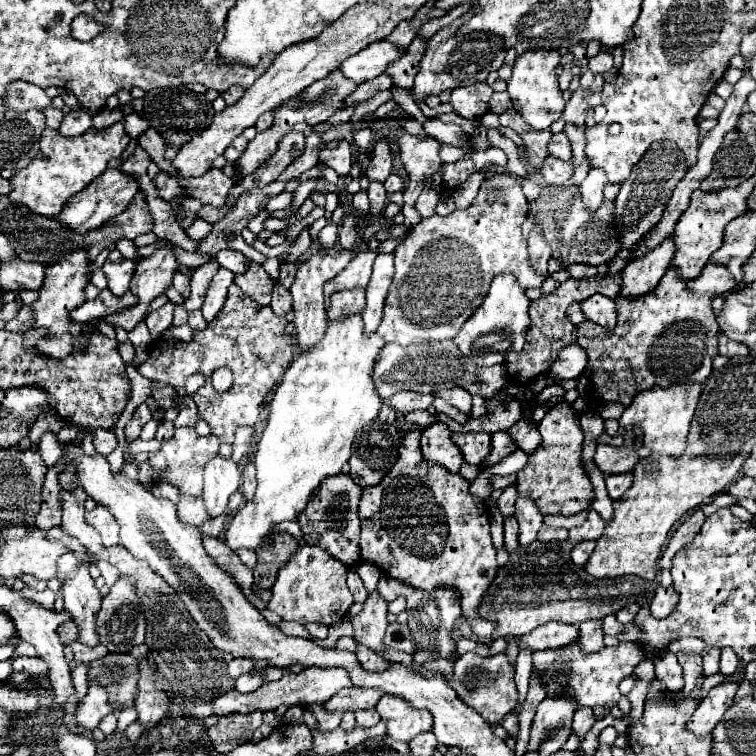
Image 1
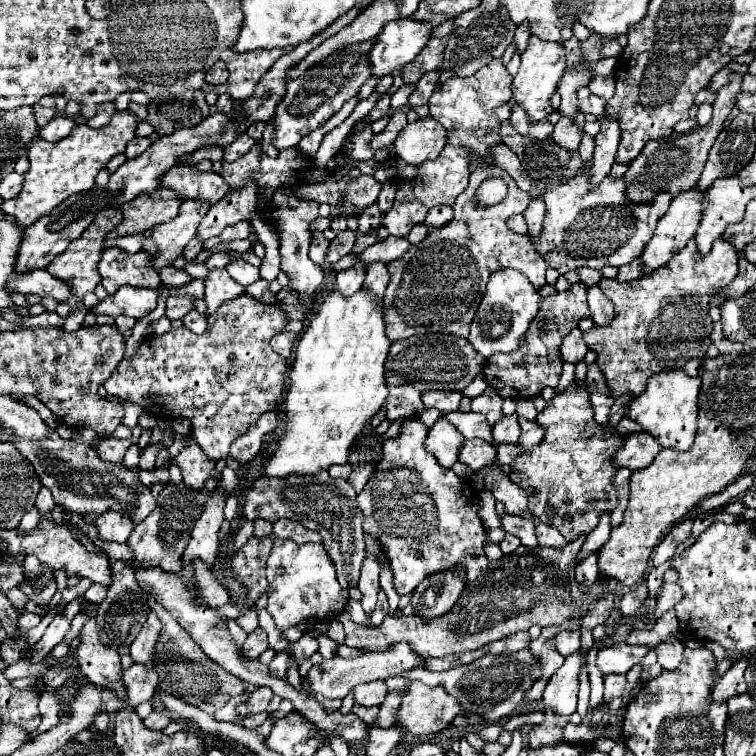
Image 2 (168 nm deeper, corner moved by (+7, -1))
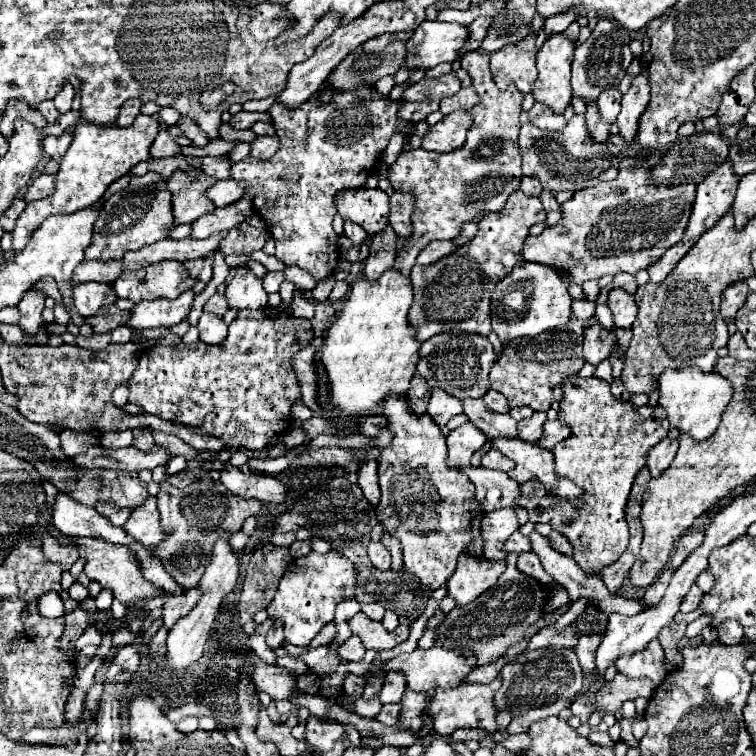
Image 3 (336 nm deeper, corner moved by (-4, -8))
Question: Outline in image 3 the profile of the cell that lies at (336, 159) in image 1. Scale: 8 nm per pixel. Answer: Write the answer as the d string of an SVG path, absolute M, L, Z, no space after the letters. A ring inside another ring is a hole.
M482 50L468 52L462 56L462 68L470 72L472 76L472 86L480 94L480 104L470 110L470 116L474 120L467 132L466 146L452 152L452 154L434 154L426 150L404 150L398 156L398 162L390 166L388 180L394 186L394 190L400 192L412 192L416 196L416 208L414 208L414 234L408 238L402 248L398 250L398 258L394 262L394 268L400 272L410 272L410 268L416 264L418 252L430 244L432 240L452 240L460 234L460 226L464 222L480 222L484 214L490 212L500 212L512 192L520 188L522 180L522 156L520 156L520 146L518 146L518 136L520 136L520 112L522 112L522 96L516 92L516 88L508 88L500 92L490 76L488 70L488 54Z

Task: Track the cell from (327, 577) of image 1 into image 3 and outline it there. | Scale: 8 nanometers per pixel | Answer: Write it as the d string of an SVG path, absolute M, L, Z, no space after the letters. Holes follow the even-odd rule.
M336 550L328 554L310 552L308 556L296 558L284 572L274 600L268 606L270 618L284 620L286 642L296 646L310 646L314 636L334 620L334 608L342 598L352 598L356 594L358 570L356 566Z

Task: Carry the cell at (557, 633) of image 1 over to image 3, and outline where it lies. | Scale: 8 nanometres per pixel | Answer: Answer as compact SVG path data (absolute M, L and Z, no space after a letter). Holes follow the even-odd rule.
M582 636L578 646L574 648L578 660L580 660L580 666L584 670L584 674L592 674L596 670L596 662L594 662L594 656L596 656L596 648L600 646L602 638L600 636Z

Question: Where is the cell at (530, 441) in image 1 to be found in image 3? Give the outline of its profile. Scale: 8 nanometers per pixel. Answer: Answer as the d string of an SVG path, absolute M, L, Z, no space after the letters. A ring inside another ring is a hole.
M548 420L544 424L544 434L540 438L540 444L544 450L552 450L558 442L562 442L564 438L568 438L572 434L570 426L562 420Z

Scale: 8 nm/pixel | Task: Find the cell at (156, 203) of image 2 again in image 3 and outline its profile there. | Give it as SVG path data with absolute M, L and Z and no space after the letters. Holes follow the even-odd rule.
M174 172L172 180L170 180L170 184L174 184L174 188L170 188L170 190L172 190L172 196L174 196L172 202L174 202L176 224L192 224L202 214L214 212L216 206L204 194L214 182L216 182L214 176L200 174L192 182L188 172Z

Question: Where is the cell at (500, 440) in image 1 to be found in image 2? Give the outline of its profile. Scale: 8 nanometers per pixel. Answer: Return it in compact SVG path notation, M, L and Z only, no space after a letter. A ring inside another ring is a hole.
M517 415L511 417L503 417L501 421L497 421L497 425L493 425L493 441L499 443L511 443L517 445L519 439L519 429L517 429Z

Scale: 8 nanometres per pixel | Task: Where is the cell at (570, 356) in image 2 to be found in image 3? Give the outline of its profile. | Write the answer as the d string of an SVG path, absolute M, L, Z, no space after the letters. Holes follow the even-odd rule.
M598 320L584 328L584 360L590 364L600 364L610 358L612 348L616 346L616 334L602 328Z

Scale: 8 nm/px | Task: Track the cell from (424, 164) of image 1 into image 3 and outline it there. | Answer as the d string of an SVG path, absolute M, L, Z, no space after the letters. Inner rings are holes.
M452 112L444 116L436 126L430 128L428 134L424 134L422 148L432 150L432 152L454 152L464 146L466 142L466 132L472 126L472 118L468 112Z

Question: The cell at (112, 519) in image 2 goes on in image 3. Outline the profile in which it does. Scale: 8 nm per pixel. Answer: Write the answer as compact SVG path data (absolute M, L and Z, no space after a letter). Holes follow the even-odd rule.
M148 496L146 502L132 512L128 522L124 524L124 530L134 540L138 540L144 548L158 546L168 536L168 532L160 524L160 514L158 514L158 508L156 508L156 498Z

